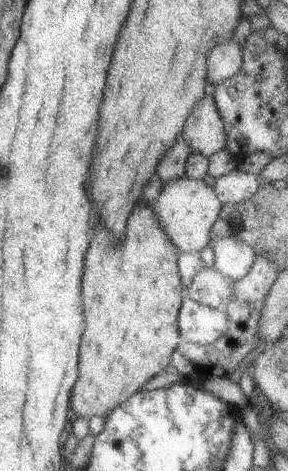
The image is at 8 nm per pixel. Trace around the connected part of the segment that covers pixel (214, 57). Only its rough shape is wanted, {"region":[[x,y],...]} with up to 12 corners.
{"region":[[229,40],[207,55],[205,83],[217,85],[235,75],[240,47]]}

